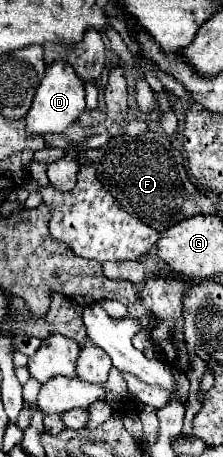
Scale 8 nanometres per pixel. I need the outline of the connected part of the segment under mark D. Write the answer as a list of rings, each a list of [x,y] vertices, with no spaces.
[[[56,61],[46,67],[46,75],[36,89],[32,107],[26,115],[26,133],[28,135],[48,135],[64,133],[84,111],[84,85],[76,77],[74,69],[66,61]]]

